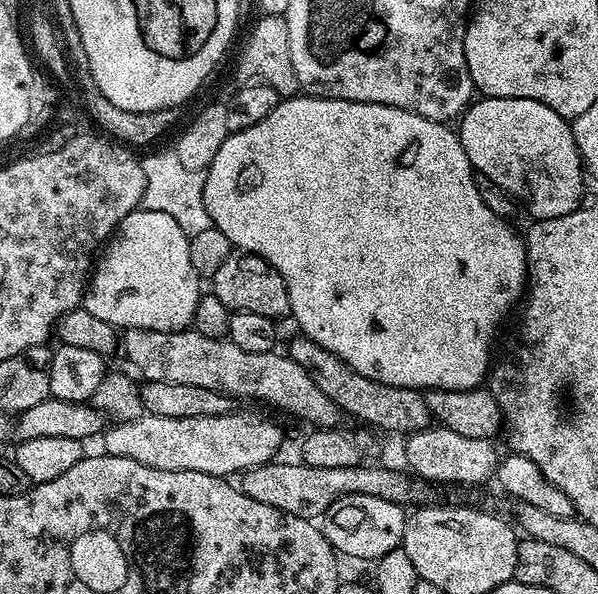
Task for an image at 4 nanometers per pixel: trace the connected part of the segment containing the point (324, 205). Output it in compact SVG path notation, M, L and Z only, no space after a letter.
M300 93L294 97L284 98L278 105L272 109L264 120L257 121L256 124L250 125L247 129L241 129L240 132L230 133L217 155L213 157L212 163L205 170L205 177L202 180L204 191L204 207L208 210L212 224L225 233L231 242L232 248L238 249L240 252L248 255L259 255L265 261L269 261L269 265L273 265L273 269L277 269L277 273L281 273L281 277L287 286L289 293L289 312L290 318L295 318L295 323L299 326L298 330L306 335L308 339L317 341L317 345L321 345L325 349L329 349L337 357L341 357L341 361L345 361L357 373L361 373L361 377L369 377L373 381L381 381L385 385L397 385L405 389L413 389L414 391L422 391L424 393L433 389L457 389L464 391L465 389L473 389L480 386L488 378L489 368L492 366L491 359L491 342L495 339L495 334L499 331L499 326L503 323L503 318L511 311L511 306L518 304L524 298L525 288L527 285L527 248L524 240L483 200L483 195L479 192L479 187L475 184L477 180L476 172L473 170L469 157L465 153L465 149L461 145L458 134L454 130L450 131L447 123L438 123L437 121L429 121L425 117L421 117L417 113L409 113L405 109L397 109L389 105L377 105L376 103L358 103L357 101L345 101L344 99L320 99L316 96L306 93Z

